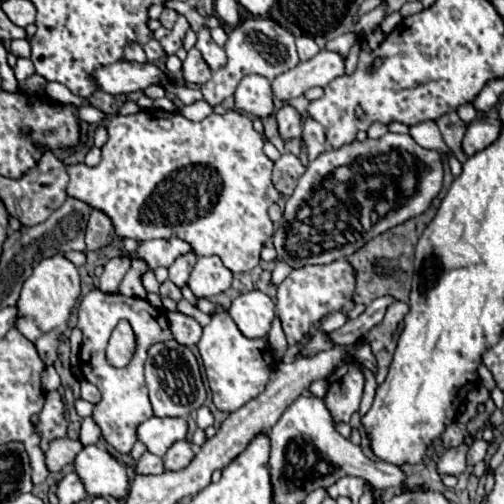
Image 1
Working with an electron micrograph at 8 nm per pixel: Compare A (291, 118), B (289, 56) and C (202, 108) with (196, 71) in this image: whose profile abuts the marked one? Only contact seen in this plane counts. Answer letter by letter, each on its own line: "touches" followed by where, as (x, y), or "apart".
A: apart
B: touches (208, 80)
C: apart

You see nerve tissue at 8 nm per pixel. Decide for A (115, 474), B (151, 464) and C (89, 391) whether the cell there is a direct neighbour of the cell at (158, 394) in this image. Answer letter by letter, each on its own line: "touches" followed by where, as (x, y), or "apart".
A: apart
B: apart
C: apart

